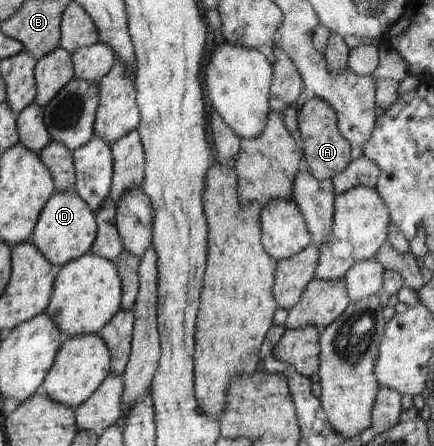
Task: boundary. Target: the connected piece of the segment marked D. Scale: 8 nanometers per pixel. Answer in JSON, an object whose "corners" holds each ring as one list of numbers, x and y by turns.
{"corners":[[57,191,43,207,29,241,57,269,87,254,97,235,94,211,74,192]]}

